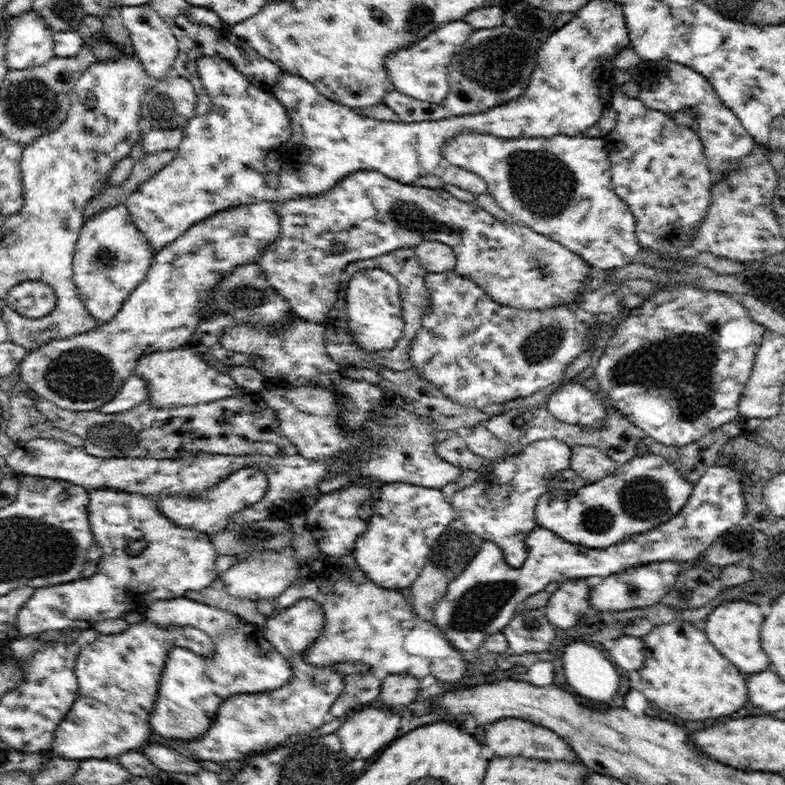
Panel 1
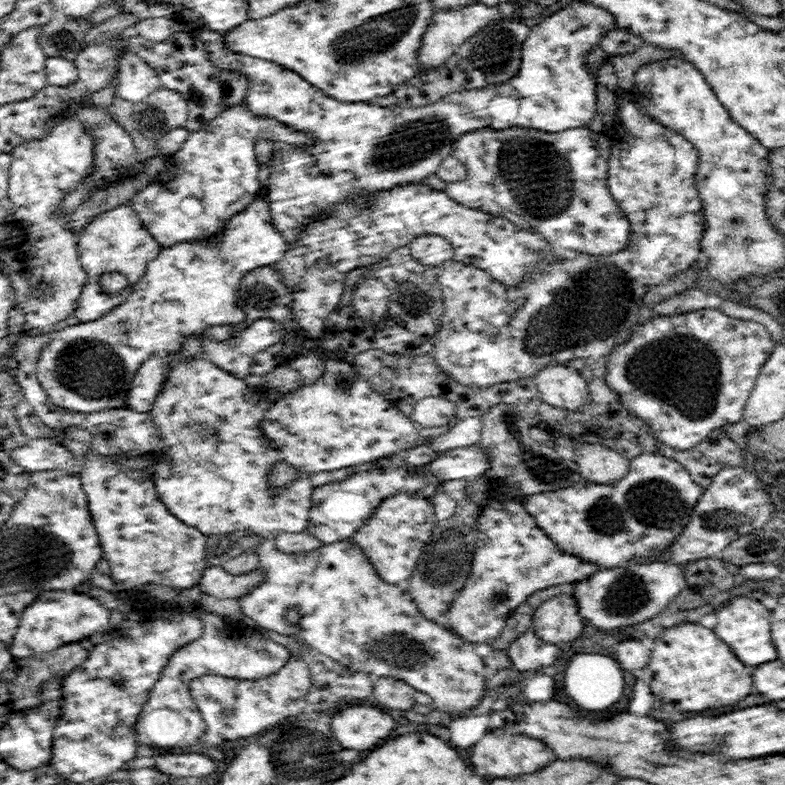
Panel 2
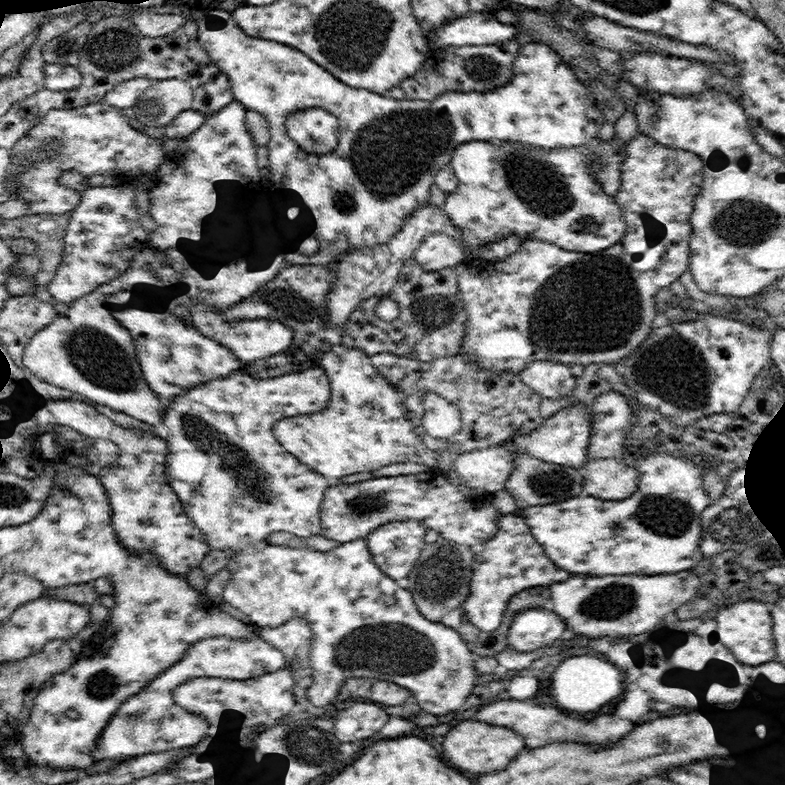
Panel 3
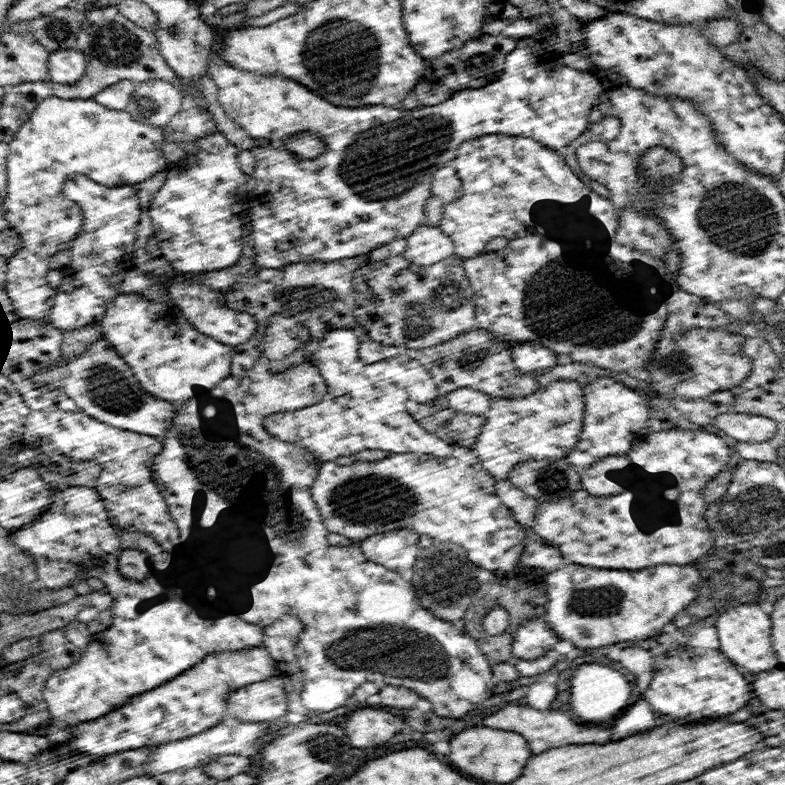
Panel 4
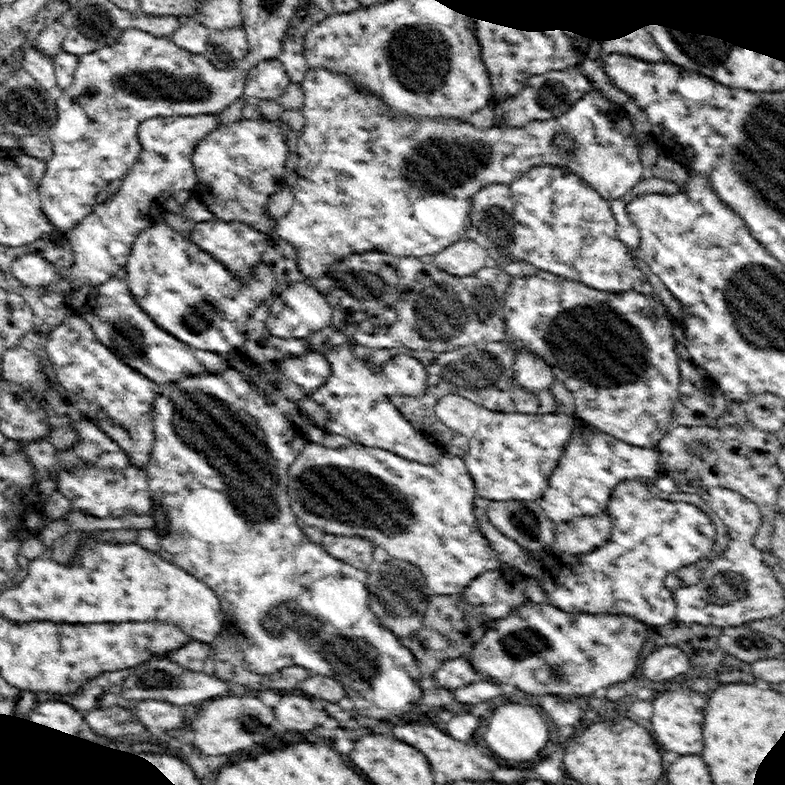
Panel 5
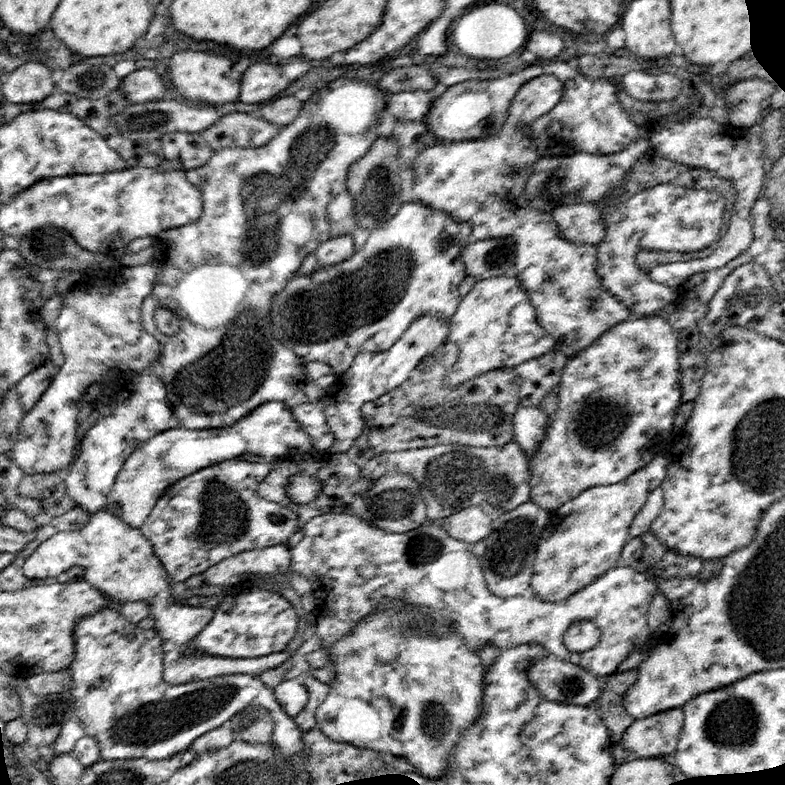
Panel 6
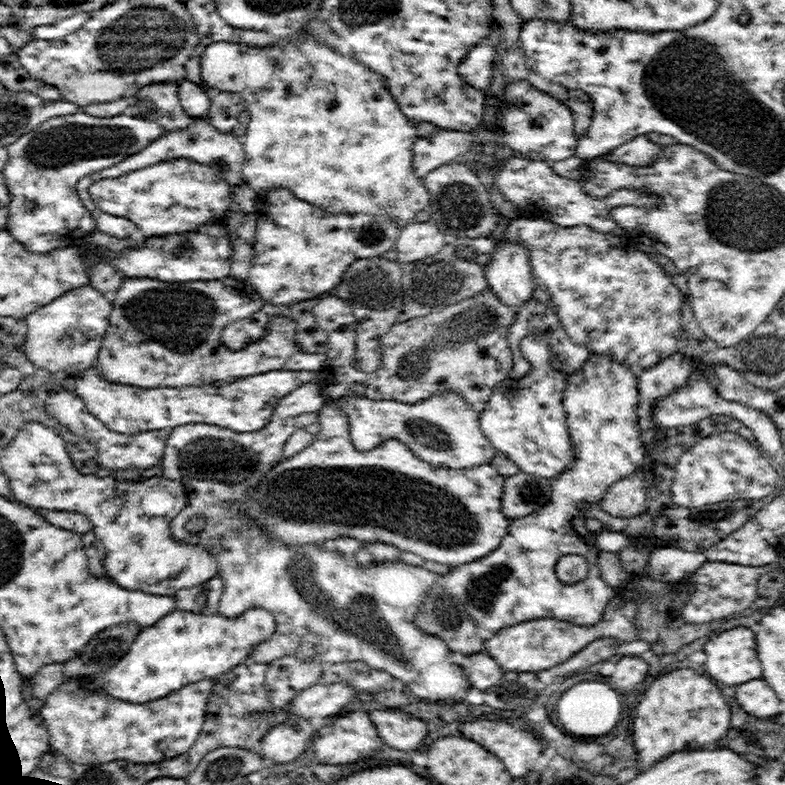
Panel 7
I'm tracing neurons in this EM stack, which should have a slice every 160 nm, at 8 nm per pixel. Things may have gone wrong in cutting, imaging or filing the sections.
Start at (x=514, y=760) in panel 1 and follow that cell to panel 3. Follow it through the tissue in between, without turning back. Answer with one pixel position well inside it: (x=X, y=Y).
(x=546, y=784)

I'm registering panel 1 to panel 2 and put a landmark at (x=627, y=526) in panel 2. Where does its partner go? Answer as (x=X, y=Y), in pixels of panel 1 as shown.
(x=621, y=527)

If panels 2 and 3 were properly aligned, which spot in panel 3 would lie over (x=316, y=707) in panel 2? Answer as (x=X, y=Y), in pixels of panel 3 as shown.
(x=314, y=703)

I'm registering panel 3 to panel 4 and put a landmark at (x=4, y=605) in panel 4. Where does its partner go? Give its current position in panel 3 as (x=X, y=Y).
(x=3, y=606)

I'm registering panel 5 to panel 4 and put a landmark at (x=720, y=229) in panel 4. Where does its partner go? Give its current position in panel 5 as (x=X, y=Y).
(x=750, y=312)

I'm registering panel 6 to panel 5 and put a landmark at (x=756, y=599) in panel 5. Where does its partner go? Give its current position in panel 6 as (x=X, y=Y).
(x=739, y=149)

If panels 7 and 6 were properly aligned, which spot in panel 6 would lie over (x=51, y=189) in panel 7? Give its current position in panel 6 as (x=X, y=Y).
(x=131, y=692)

